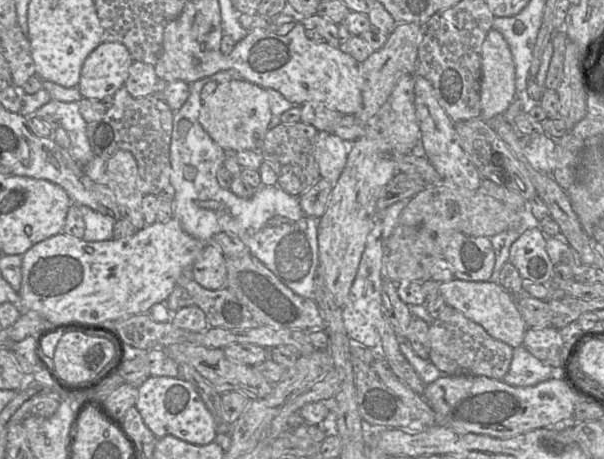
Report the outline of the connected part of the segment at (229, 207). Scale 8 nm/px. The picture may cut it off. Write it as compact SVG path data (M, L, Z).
M230 69L191 83L188 99L179 110L174 112L170 143L172 167L170 185L175 188L174 217L189 235L202 242L211 242L214 235L220 232L234 233L246 245L248 252L259 259L285 286L297 295L313 299L315 273L320 265L318 219L308 216L302 210L298 197L288 194L277 185L260 186L256 188L252 198L244 199L236 196L229 189L222 188L217 181L216 174L223 166L225 150L212 140L198 121L202 106L200 93L203 86L211 81L221 83L235 79L242 79L242 77L237 71Z

